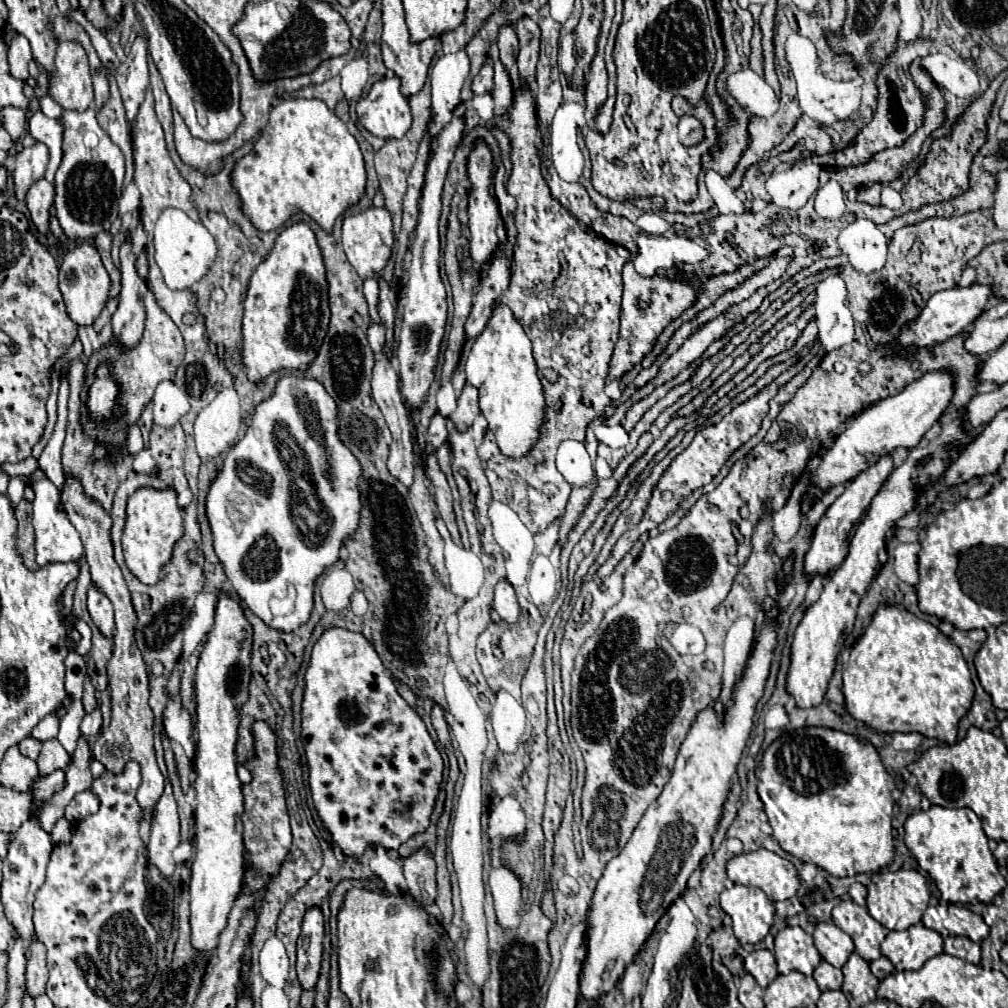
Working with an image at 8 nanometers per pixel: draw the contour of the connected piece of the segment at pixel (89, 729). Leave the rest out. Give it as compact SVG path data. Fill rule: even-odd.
M96 709L96 711L90 713L90 715L86 715L84 721L80 723L80 731L82 731L84 737L96 735L96 733L100 731L100 727L102 727L102 715L100 715L100 709Z

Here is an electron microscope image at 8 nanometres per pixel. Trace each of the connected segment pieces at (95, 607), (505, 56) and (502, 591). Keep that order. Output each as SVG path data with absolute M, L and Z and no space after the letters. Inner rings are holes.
M94 585L88 591L88 613L94 621L94 625L104 633L104 637L112 639L114 631L114 613L112 613L112 603L94 589Z
M502 27L498 35L498 49L500 49L500 61L506 67L506 71L512 71L518 57L518 39L516 31L512 27Z
M500 581L494 589L494 611L506 621L506 623L516 623L520 617L520 605L514 593L514 587L508 581Z

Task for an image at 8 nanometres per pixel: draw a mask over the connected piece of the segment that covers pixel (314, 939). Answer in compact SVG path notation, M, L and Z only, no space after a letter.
M312 905L304 915L302 933L298 937L298 981L302 989L314 989L320 975L322 959L322 941L324 941L324 913L318 905Z

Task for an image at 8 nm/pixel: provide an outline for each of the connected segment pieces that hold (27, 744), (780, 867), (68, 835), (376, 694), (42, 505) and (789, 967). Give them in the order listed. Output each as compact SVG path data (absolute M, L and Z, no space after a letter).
M22 739L22 741L18 743L20 753L22 753L24 757L32 759L32 761L38 759L38 755L40 755L40 747L42 747L42 743L40 743L38 739Z
M768 849L734 855L728 861L728 877L734 883L762 889L770 901L792 899L800 887L796 867Z
M60 819L54 829L52 829L52 839L54 843L68 843L72 839L72 825L66 819Z
M328 629L322 633L322 637L314 643L312 649L312 659L306 669L306 687L304 687L304 703L302 703L302 743L308 759L308 769L310 769L310 791L312 791L312 801L318 811L318 817L324 825L324 829L330 833L330 839L334 845L342 849L346 857L356 857L360 859L368 849L372 847L384 847L384 849L398 849L402 843L406 843L412 835L426 831L430 823L430 815L434 809L434 801L442 783L442 773L444 773L444 761L440 751L436 749L424 721L420 715L404 701L404 697L396 691L392 679L386 673L386 667L382 665L380 657L376 655L374 647L364 639L360 633L350 633L348 629Z
M40 479L36 483L32 483L32 489L36 493L34 499L34 517L32 517L32 525L34 525L34 549L36 549L36 563L38 567L44 567L48 563L56 563L56 561L78 561L84 555L84 547L80 541L80 535L76 533L74 525L68 521L66 513L62 511L60 505L60 493L54 487L54 483L50 479Z
M786 927L776 935L774 957L778 963L778 973L786 975L790 971L800 971L804 975L812 975L816 963L822 961L818 953L816 961L816 945L812 935L802 931L800 927Z

